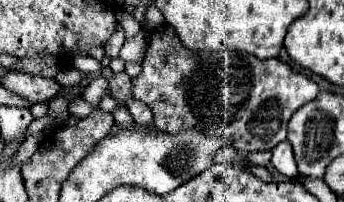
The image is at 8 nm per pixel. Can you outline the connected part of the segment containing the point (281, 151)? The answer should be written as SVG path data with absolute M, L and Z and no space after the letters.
M288 140L280 142L278 146L274 146L274 150L272 150L272 160L270 160L270 162L272 162L274 168L276 168L280 174L284 174L284 176L288 176L288 178L296 178L296 176L298 176L294 152L292 152L292 146L290 146Z

